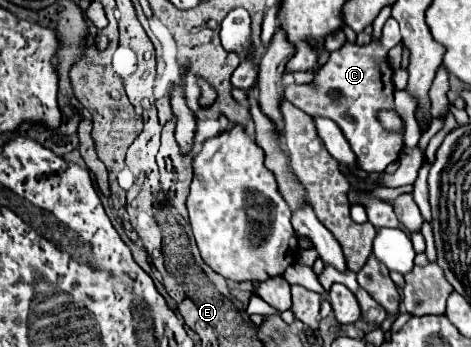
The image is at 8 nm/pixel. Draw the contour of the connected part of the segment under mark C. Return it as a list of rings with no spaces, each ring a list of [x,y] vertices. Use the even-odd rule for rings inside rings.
[[[388,18],[382,28],[380,40],[372,40],[366,46],[346,42],[340,50],[334,50],[330,54],[330,60],[320,70],[316,70],[312,84],[292,84],[284,92],[284,96],[306,114],[326,116],[334,120],[344,132],[354,156],[358,158],[358,168],[366,170],[368,174],[384,172],[388,164],[398,160],[400,150],[404,148],[404,126],[400,132],[390,132],[378,120],[380,110],[394,110],[394,72],[388,64],[388,50],[402,40],[394,24],[398,22],[394,18]],[[334,92],[338,92],[338,98],[334,98]]]

